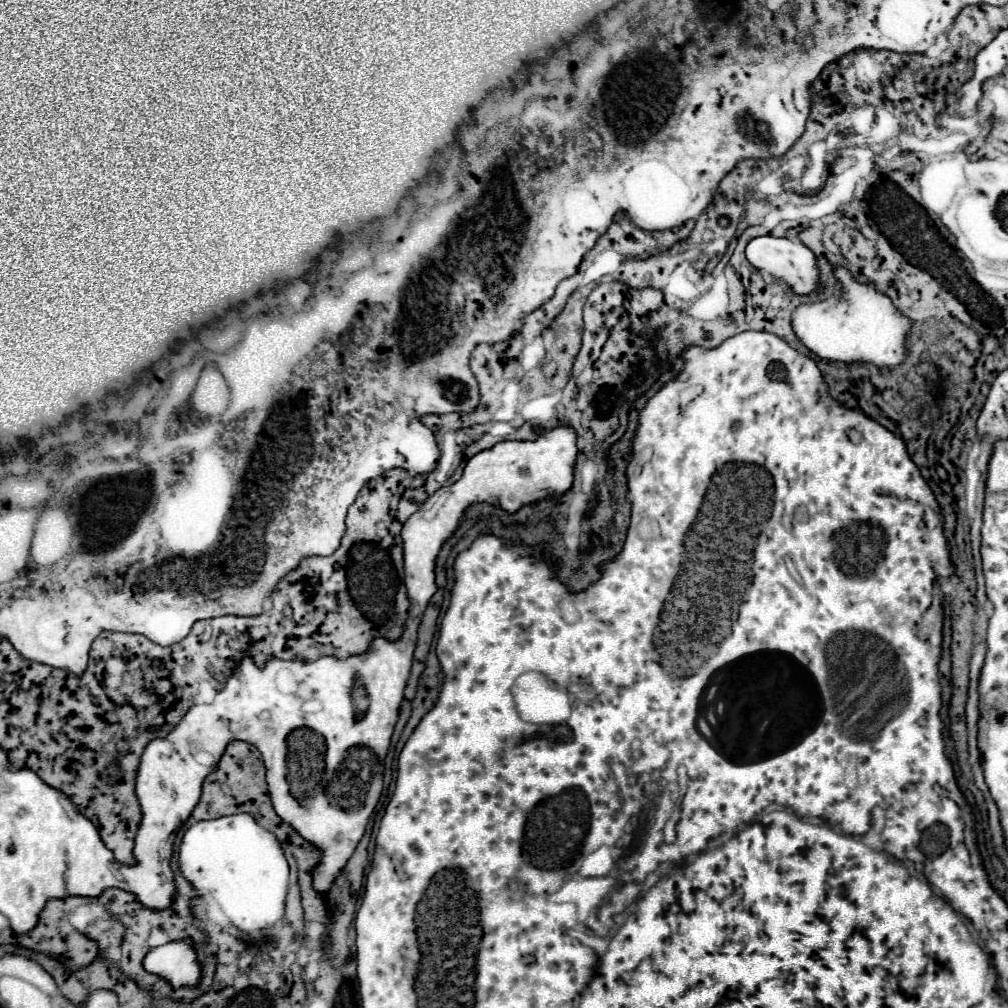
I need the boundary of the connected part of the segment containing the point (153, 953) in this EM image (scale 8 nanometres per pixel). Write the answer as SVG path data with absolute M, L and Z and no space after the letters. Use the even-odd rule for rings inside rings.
M189 939L151 949L143 965L147 971L167 979L173 989L179 989L183 985L197 985L201 977L201 965L197 963L195 949Z

